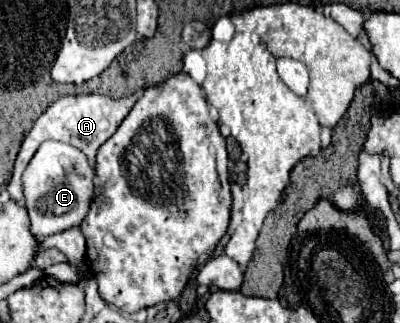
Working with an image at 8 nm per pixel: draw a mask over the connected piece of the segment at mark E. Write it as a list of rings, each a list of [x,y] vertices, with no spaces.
[[[44,141],[22,177],[26,209],[32,221],[30,231],[36,237],[46,237],[70,227],[78,227],[94,201],[94,175],[94,167],[88,163],[88,157],[80,149],[68,143]]]

